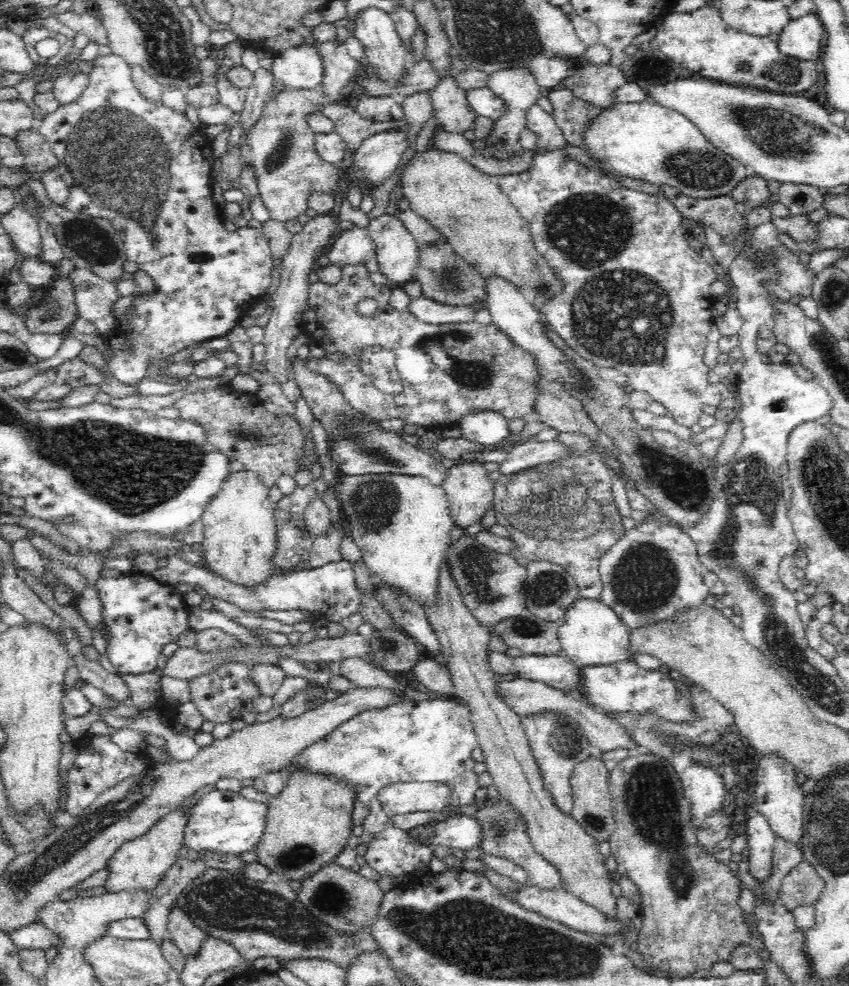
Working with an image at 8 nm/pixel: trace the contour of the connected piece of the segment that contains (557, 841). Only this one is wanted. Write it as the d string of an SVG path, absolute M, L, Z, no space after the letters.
M445 562L438 577L437 594L438 606L425 612L427 621L442 647L442 660L455 686L454 699L469 710L477 744L484 754L486 772L493 778L500 797L521 816L534 851L560 870L566 890L589 906L598 908L605 916L616 918L617 899L612 895L610 872L596 840L586 833L572 813L566 813L556 805L554 795L546 787L521 716L504 702L498 691L499 680L488 661L492 652L489 648L491 634L464 604Z

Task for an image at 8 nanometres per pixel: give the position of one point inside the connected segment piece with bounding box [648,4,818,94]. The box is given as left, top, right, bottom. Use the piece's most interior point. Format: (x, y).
(700, 41)

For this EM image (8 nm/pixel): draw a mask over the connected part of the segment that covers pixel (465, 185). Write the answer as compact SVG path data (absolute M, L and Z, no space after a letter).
M432 147L416 154L406 164L400 186L412 210L437 228L456 254L474 265L485 281L501 278L530 300L536 293L552 300L564 292L566 283L534 247L530 223L490 176L478 171L459 154Z

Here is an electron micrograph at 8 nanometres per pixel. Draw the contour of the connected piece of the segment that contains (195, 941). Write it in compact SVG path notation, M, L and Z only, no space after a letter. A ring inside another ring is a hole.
M173 908L169 915L167 930L170 940L179 948L184 958L190 960L200 954L207 935L202 933L185 913Z

